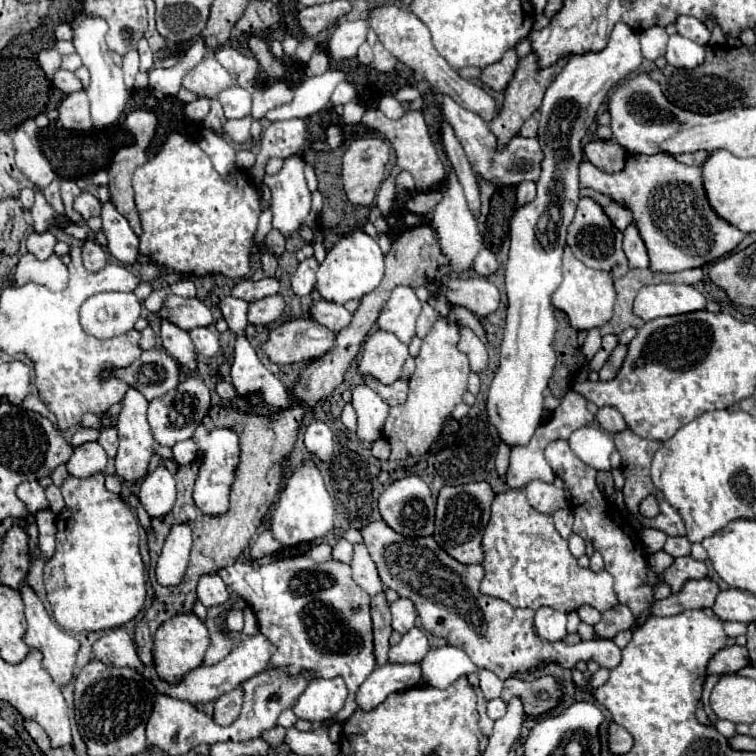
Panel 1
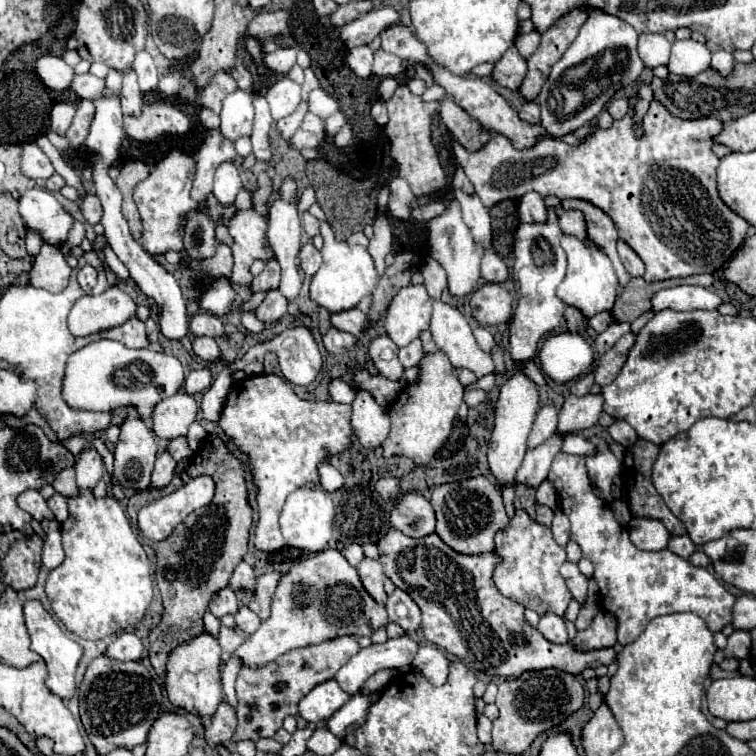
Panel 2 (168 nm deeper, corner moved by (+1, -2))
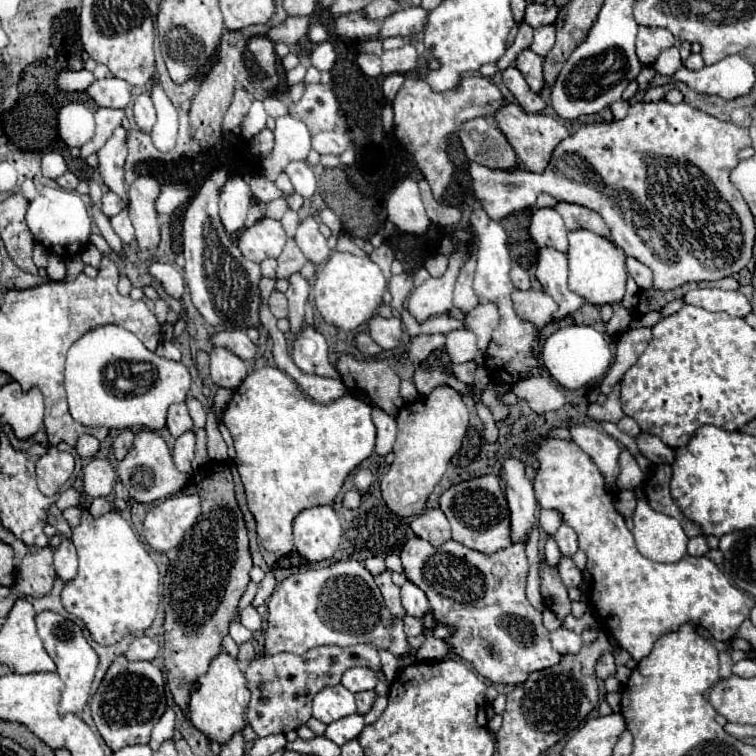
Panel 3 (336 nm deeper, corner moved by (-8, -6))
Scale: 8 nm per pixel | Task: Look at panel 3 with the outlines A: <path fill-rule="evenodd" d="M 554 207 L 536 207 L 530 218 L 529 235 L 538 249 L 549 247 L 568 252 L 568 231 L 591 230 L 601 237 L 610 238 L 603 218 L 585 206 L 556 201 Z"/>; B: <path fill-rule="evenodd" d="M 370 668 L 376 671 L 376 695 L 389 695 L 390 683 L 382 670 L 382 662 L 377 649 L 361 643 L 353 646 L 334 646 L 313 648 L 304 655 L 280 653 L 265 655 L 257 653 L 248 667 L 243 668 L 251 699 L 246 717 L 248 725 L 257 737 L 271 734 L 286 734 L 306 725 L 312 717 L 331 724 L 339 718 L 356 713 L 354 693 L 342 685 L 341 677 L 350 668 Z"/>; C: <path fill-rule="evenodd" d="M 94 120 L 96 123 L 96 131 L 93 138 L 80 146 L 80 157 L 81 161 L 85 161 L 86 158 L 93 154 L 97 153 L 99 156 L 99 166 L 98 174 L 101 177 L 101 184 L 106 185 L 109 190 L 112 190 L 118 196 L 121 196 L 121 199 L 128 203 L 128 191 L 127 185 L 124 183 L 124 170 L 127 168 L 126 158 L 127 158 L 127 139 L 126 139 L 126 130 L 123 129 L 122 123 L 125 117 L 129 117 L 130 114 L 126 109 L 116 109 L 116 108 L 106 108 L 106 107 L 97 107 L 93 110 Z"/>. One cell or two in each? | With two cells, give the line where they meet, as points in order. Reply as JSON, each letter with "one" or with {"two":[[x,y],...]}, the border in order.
{"A":{"two":[[554,207],[562,217],[567,231]]},"B":{"two":[[341,683],[325,687],[312,699],[312,716]]},"C":{"two":[[121,125],[112,132],[97,152]]}}

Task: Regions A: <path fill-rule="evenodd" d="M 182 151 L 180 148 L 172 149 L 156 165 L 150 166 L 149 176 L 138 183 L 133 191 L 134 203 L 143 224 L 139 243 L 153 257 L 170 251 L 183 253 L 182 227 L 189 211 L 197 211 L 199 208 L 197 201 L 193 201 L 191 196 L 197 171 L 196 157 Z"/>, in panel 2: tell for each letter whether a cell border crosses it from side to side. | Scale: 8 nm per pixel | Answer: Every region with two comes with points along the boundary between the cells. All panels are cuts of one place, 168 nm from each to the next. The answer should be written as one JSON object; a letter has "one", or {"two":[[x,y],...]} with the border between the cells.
{"A":"one"}

